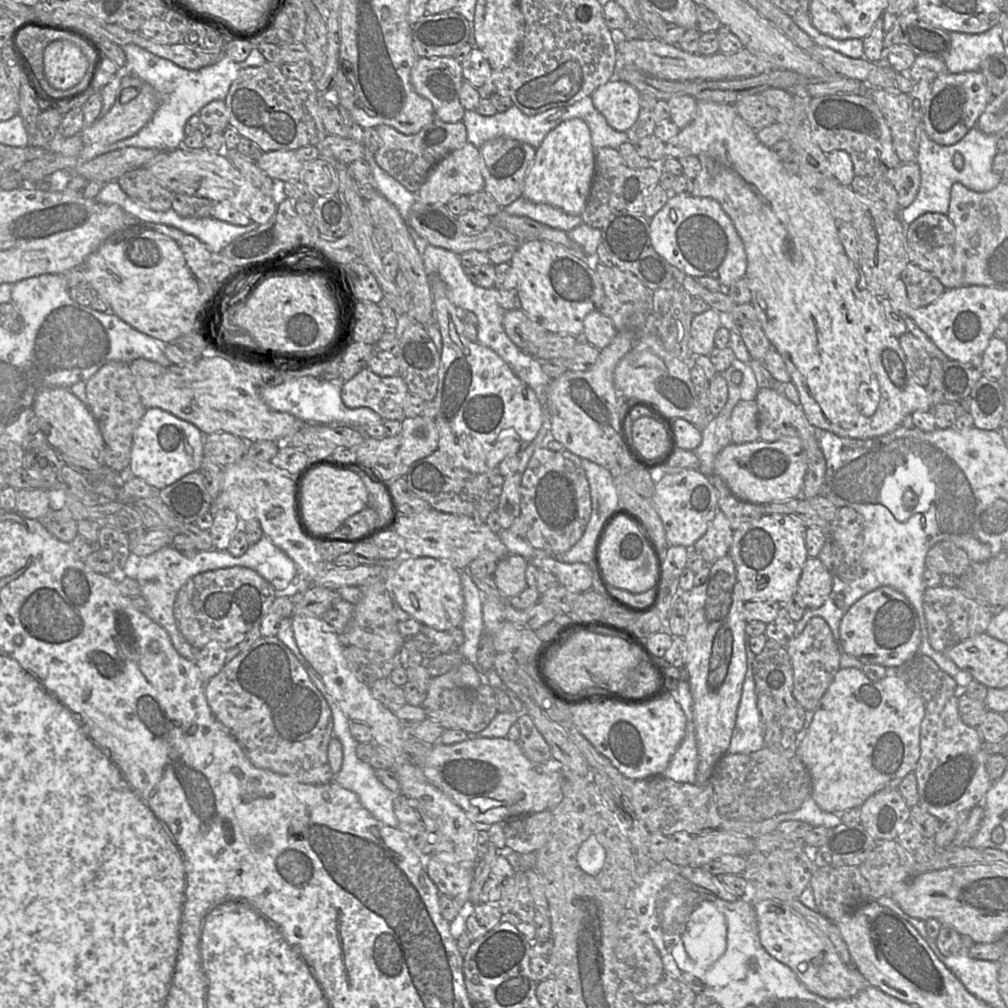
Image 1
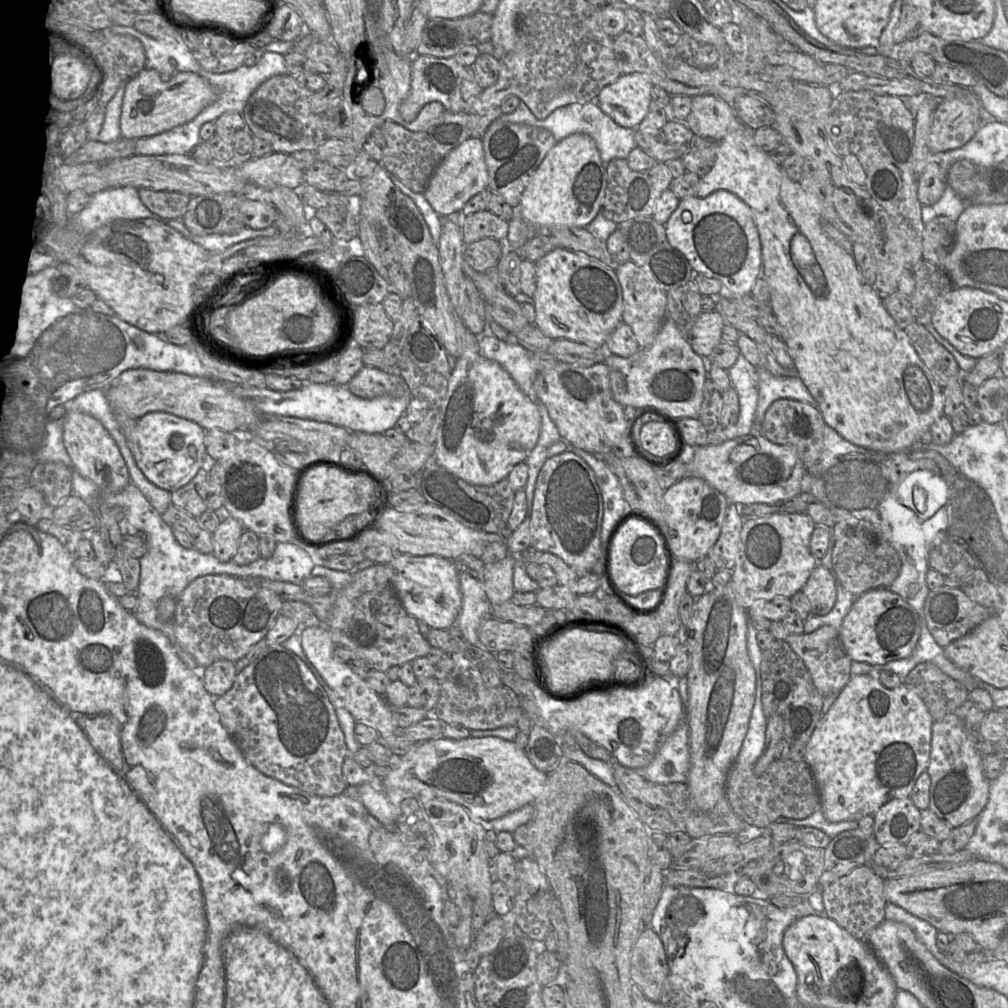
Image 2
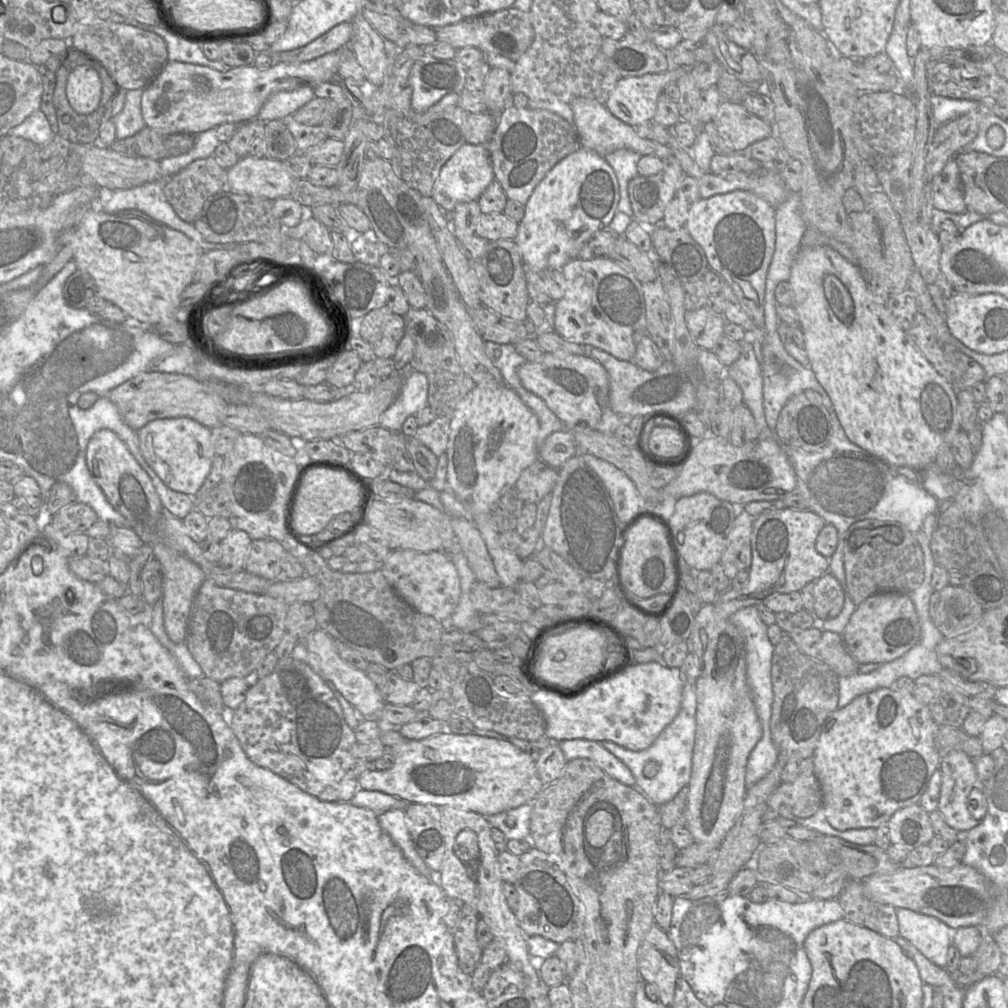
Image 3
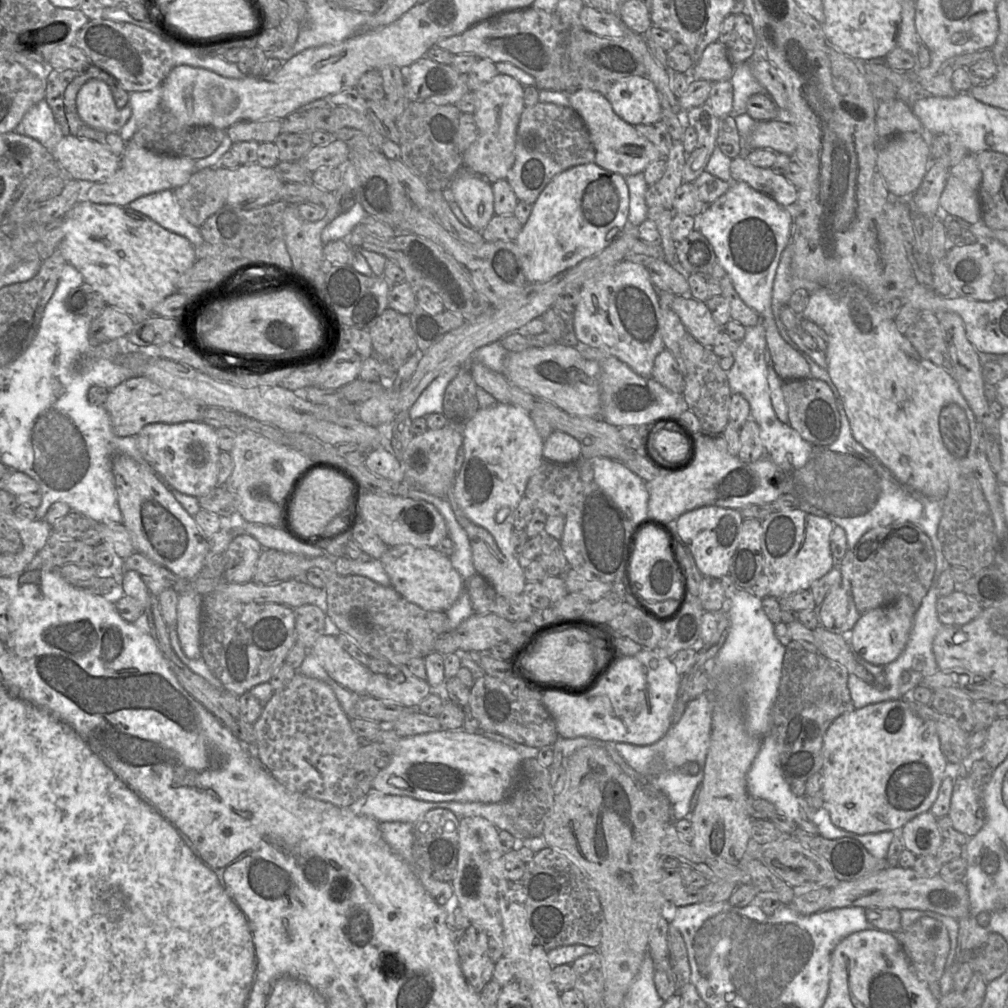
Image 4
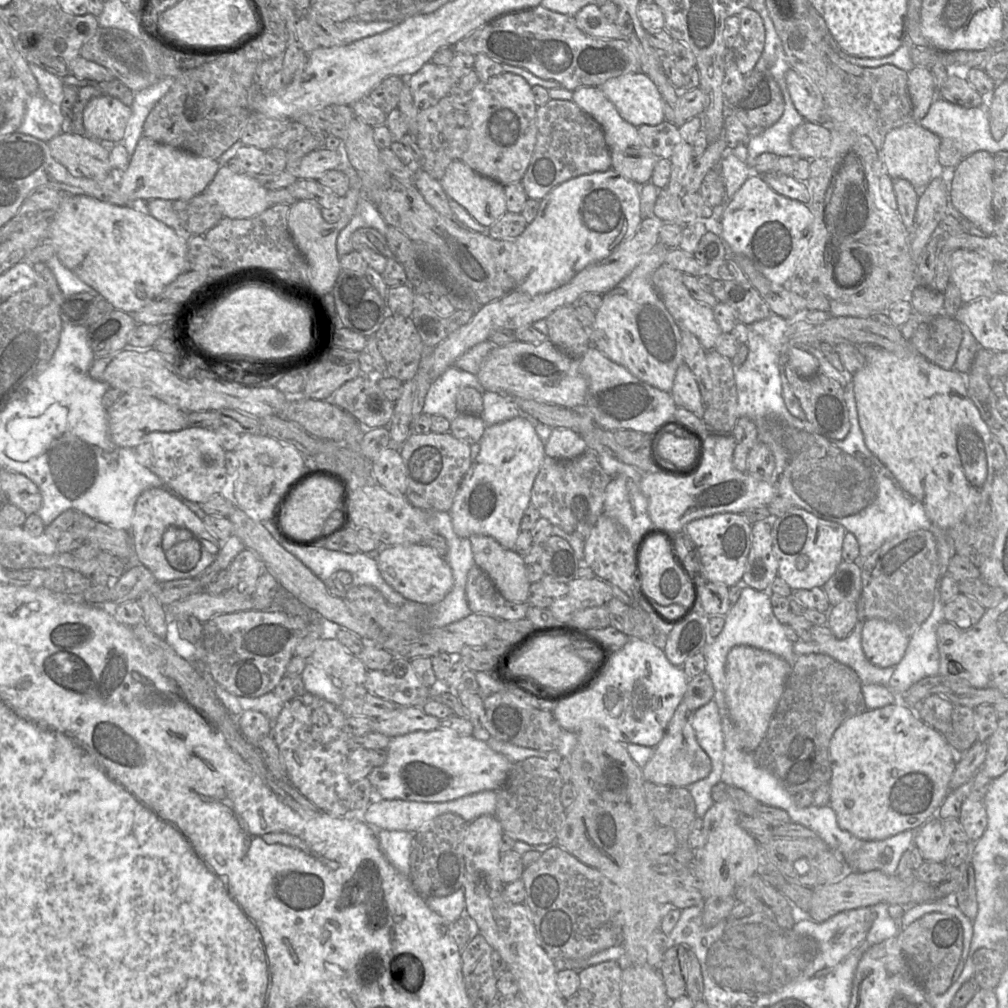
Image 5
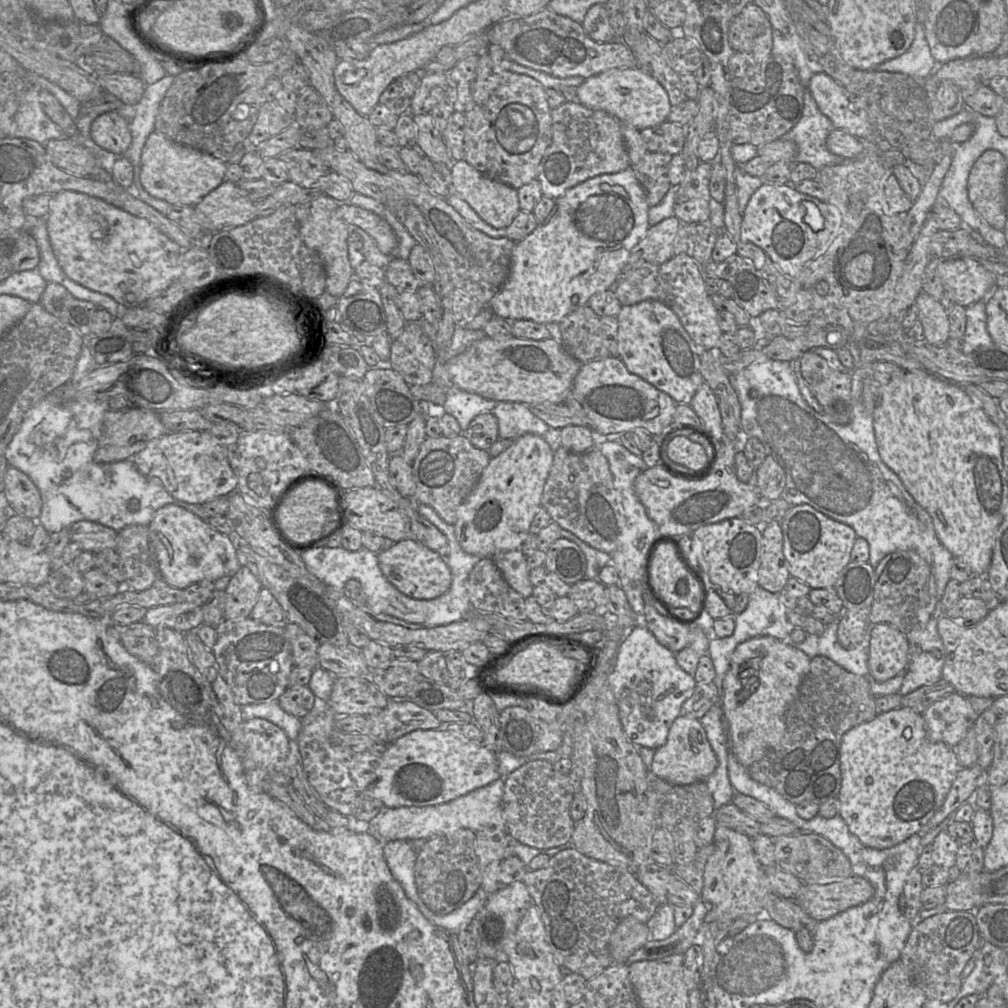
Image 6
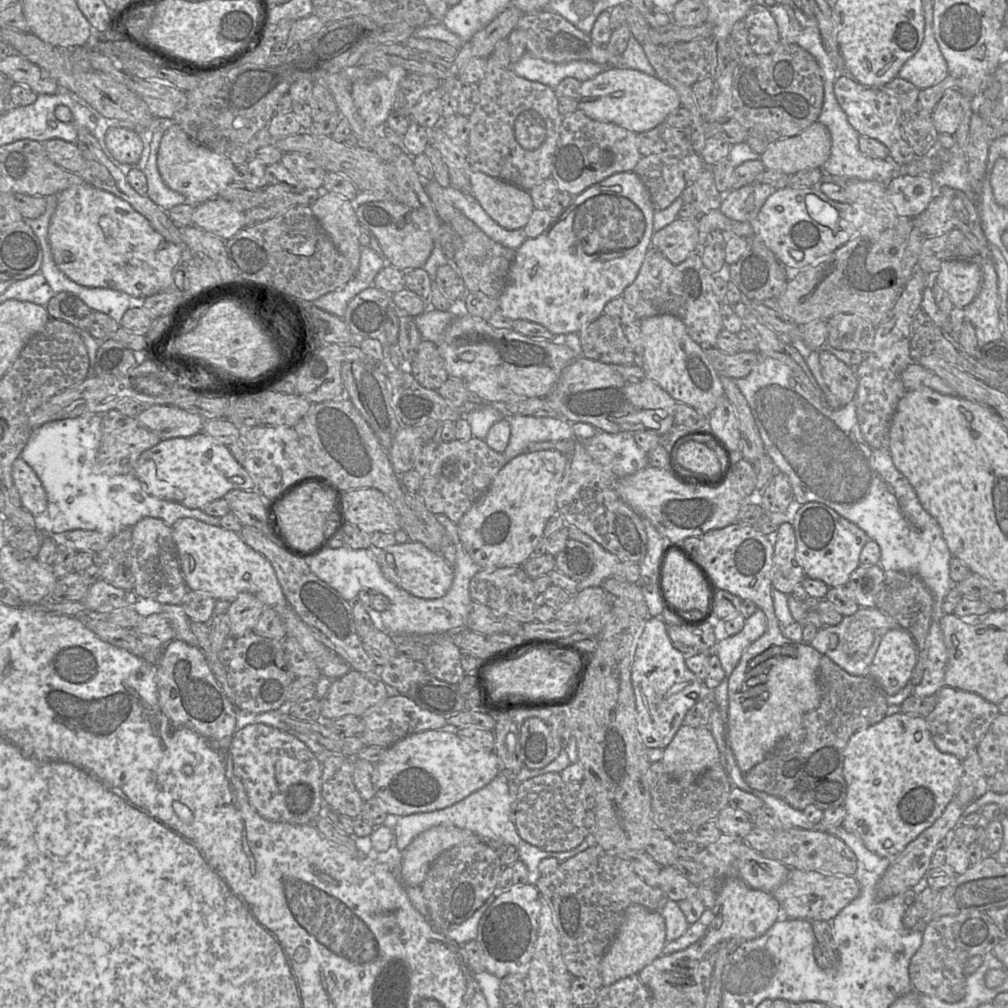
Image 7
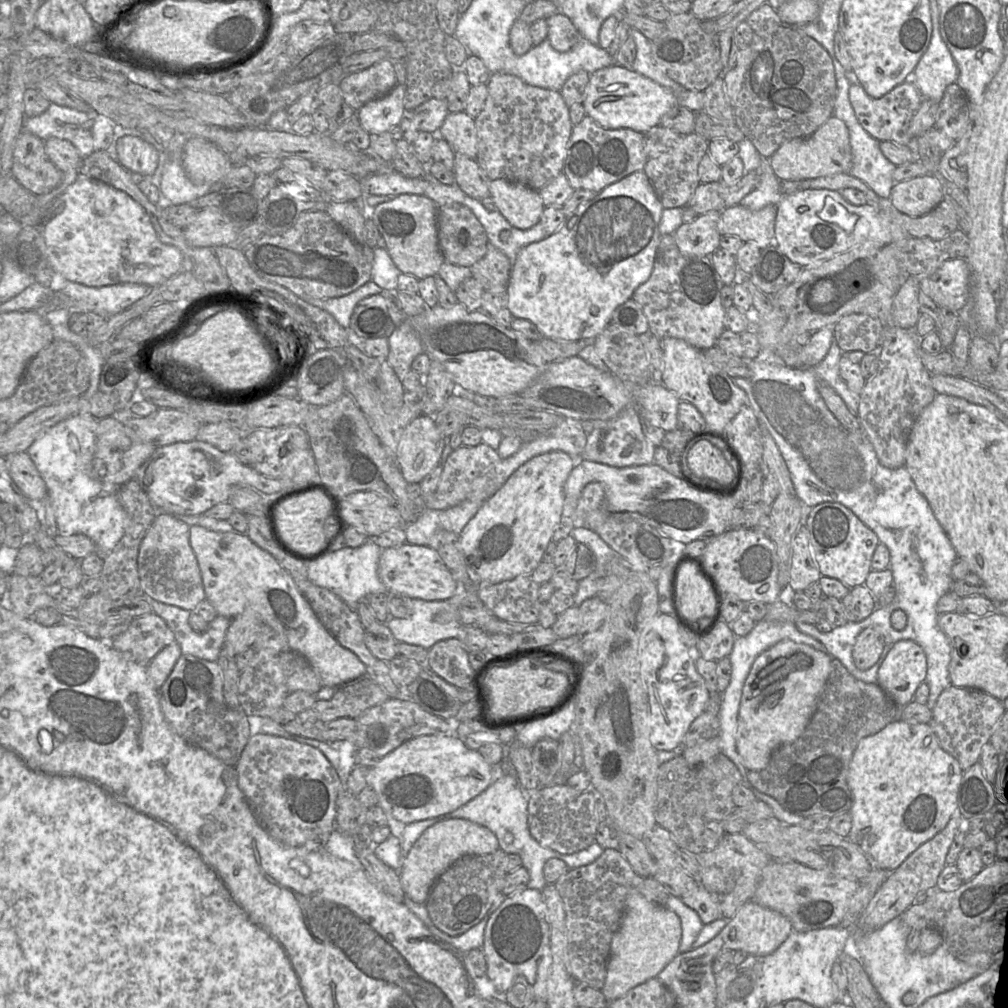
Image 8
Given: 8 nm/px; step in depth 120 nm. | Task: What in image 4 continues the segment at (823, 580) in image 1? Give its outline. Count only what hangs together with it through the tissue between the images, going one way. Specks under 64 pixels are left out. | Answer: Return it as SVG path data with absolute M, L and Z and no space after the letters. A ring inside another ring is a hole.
M842 586L831 588L817 608L820 626L838 633L848 614L848 595Z

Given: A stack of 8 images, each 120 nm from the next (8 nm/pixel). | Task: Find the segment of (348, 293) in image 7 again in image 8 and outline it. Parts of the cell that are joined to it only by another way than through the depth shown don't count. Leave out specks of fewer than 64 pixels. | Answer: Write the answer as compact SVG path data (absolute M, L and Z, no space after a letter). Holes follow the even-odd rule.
M370 280L357 290L345 296L335 298L301 298L306 302L310 303L311 305L314 305L330 313L342 327L349 328L351 316L359 301L371 295L387 295L387 292L394 291L384 290L375 282Z

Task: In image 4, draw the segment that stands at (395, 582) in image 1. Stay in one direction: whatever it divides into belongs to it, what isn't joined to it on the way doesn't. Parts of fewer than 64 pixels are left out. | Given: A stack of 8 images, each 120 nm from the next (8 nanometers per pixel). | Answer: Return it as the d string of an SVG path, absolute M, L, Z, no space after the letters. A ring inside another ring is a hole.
M398 545L388 547L379 559L392 587L406 600L427 611L446 612L464 590L465 581L453 567L450 557L427 546Z

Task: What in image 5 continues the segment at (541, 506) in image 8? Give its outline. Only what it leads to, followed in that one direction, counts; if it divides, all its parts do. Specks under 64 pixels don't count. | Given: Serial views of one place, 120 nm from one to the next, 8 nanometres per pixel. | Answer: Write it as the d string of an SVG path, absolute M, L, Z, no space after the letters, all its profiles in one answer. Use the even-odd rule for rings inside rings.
M523 414L508 421L487 426L479 445L479 453L463 478L450 510L453 528L460 537L490 536L503 547L514 550L521 531L521 519L530 505L532 487L546 456L545 446L537 435L534 421Z

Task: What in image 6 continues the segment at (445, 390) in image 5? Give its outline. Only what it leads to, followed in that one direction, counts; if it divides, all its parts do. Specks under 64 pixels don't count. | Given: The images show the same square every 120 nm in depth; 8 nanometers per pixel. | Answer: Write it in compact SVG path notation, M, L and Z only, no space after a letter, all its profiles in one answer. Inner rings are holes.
M452 385L447 391L447 397L442 405L441 413L448 413L454 416L462 432L464 432L475 417L492 413L497 403L494 400L466 392Z

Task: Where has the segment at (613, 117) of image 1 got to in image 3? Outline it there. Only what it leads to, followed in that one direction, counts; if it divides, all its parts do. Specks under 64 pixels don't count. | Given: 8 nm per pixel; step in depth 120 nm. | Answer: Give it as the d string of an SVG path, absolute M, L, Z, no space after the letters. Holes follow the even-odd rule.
M678 67L663 73L621 78L609 94L605 106L616 118L632 127L651 121L665 86L676 83L689 68Z

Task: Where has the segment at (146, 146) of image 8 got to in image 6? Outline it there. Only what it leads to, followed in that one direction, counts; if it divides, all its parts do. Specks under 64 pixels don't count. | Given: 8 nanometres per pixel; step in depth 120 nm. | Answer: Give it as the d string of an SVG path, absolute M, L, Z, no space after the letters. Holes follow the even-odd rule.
M115 111L99 115L90 129L92 140L117 156L124 156L132 142L128 120Z

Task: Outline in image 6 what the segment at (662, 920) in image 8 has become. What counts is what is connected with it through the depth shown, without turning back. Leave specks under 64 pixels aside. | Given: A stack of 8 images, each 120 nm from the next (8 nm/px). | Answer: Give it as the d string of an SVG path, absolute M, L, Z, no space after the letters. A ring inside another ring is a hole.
M628 916L623 919L610 937L610 955L613 964L626 964L629 957L650 941L647 924Z

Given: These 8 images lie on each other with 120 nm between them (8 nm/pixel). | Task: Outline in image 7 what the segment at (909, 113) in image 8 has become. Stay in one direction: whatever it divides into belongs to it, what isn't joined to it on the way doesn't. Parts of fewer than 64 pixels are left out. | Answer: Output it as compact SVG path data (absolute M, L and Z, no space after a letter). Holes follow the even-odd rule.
M842 75L837 77L834 82L833 90L837 102L845 112L847 119L852 127L859 133L859 135L876 139L884 144L889 149L889 159L895 162L898 166L906 166L907 164L911 163L916 157L923 157L916 156L913 149L901 135L901 109L896 98L894 98L893 96L889 96L881 89L867 87L857 82L850 75Z

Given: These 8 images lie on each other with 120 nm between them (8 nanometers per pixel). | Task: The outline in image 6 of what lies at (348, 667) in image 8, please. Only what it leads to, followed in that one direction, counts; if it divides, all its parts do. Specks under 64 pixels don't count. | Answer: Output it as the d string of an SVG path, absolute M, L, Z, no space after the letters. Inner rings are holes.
M175 504L158 509L148 524L152 553L160 577L169 585L186 589L202 580L215 582L223 576L233 576L242 566L234 540L214 529L207 521Z

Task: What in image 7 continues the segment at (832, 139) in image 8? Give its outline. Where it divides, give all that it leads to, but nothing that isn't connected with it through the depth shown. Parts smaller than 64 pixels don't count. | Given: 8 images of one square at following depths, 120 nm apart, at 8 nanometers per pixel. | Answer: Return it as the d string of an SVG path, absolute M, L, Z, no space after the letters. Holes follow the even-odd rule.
M814 122L800 134L779 139L760 154L766 169L792 175L802 170L822 168L831 152L828 128Z

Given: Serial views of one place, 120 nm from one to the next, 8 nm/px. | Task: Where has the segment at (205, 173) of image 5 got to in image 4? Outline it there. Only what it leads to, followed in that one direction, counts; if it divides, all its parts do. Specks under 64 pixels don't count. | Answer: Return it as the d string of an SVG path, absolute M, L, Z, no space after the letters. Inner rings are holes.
M134 143L128 146L126 144L126 150L114 176L103 182L92 183L83 200L127 207L139 197L162 190L174 190L186 184L196 171L195 161L185 157L158 154Z

